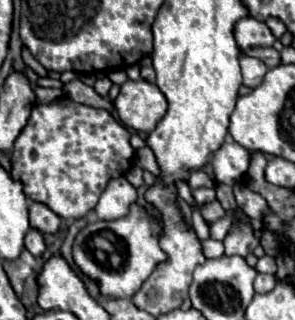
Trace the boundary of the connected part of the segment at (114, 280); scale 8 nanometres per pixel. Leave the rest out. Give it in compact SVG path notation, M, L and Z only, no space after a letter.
M132 204L128 216L124 218L112 222L90 222L74 238L74 268L80 270L80 274L84 274L86 278L94 280L100 294L108 298L132 298L142 286L142 282L152 274L156 264L166 260L166 254L158 246L156 232L158 226L152 222L152 216L138 204Z

